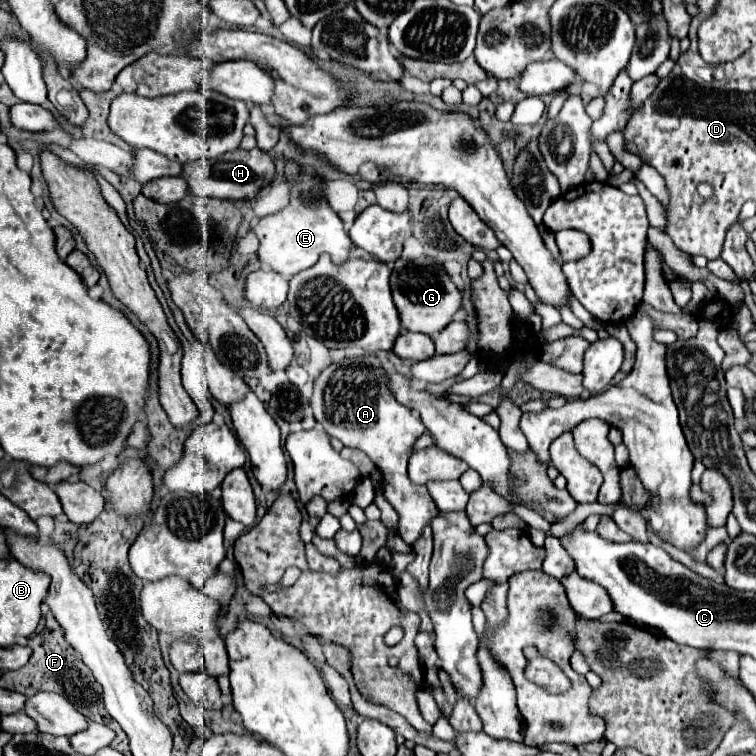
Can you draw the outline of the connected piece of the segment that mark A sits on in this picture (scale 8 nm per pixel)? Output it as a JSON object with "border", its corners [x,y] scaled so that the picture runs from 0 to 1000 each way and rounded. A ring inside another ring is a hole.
{"border":[[[495,468],[460,471],[452,479],[434,484],[415,505],[410,537],[418,558],[426,561],[437,577],[447,579],[455,590],[484,598],[505,624],[508,656],[529,680],[526,706],[545,722],[574,683],[579,683],[579,672],[566,648],[548,643],[537,627],[545,587],[563,571],[553,545],[537,540],[521,526],[519,516],[513,513],[513,492]]]}

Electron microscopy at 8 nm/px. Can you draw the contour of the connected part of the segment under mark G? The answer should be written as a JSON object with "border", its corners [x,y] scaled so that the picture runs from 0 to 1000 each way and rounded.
{"border":[[[556,339],[553,344],[526,341],[521,347],[516,378],[519,378],[521,402],[529,413],[532,434],[545,437],[545,439],[558,439],[566,444],[579,442],[598,426],[598,418],[611,405],[611,386],[595,370],[587,352],[566,339]]]}

